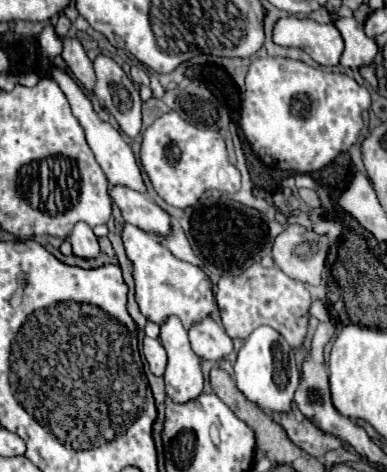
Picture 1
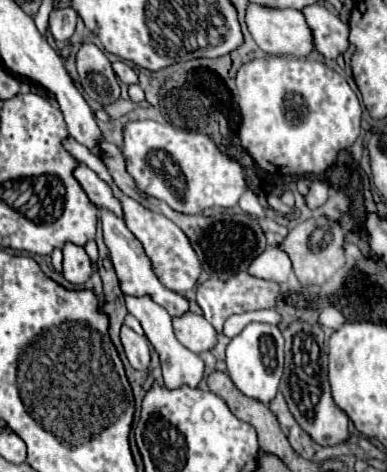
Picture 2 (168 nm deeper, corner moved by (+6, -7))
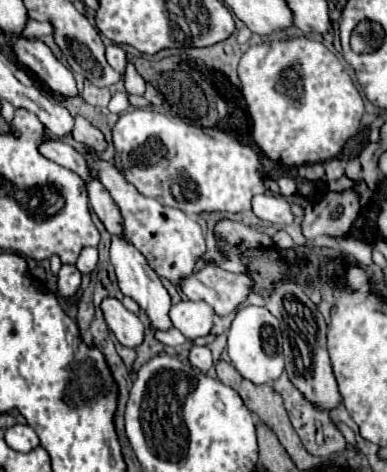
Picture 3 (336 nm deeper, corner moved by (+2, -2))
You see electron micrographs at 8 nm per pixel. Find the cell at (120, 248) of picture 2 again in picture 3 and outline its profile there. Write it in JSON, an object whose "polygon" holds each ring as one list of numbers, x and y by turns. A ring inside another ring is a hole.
{"polygon":[[94,178,88,182,86,190,88,190,88,202,94,208,96,216,104,222,106,230,110,234,122,234,122,230,118,230,118,210,114,210,114,200,110,198,104,184,98,178]]}

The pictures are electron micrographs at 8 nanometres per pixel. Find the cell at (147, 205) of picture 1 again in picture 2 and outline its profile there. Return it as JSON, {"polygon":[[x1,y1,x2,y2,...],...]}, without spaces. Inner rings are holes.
{"polygon":[[80,165,74,171,74,177,78,179,78,183,82,185,82,189,86,191,88,199,98,207,98,209,108,209,114,215,118,215,120,219,124,219,124,211,122,211,122,203,118,201,118,197,112,193,112,187,102,181,94,171,90,171,90,167]]}

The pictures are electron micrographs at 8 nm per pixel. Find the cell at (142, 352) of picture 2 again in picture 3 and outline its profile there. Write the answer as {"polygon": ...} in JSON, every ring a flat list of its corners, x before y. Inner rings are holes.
{"polygon":[[112,296,102,298,100,310,102,310,102,316,104,316,108,328,114,332,114,336,118,338,120,344,124,344,128,348,136,348,142,342,142,338,144,338,142,322,138,320,136,314,126,310,118,298,112,298]]}

